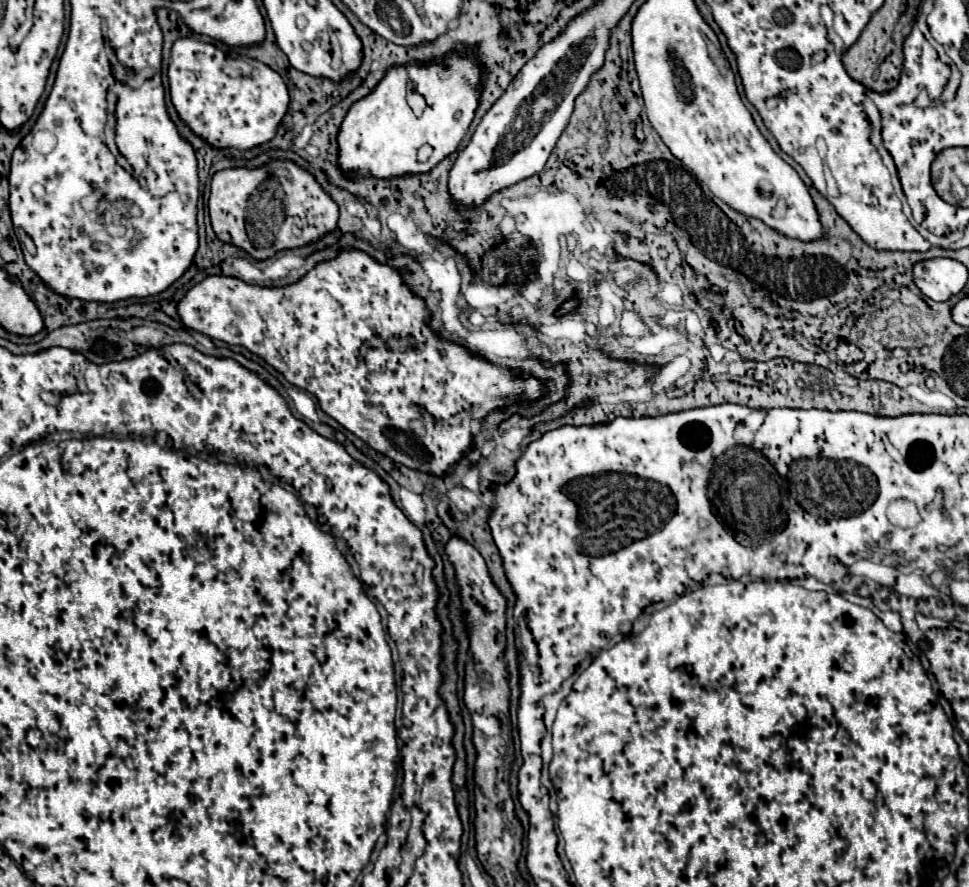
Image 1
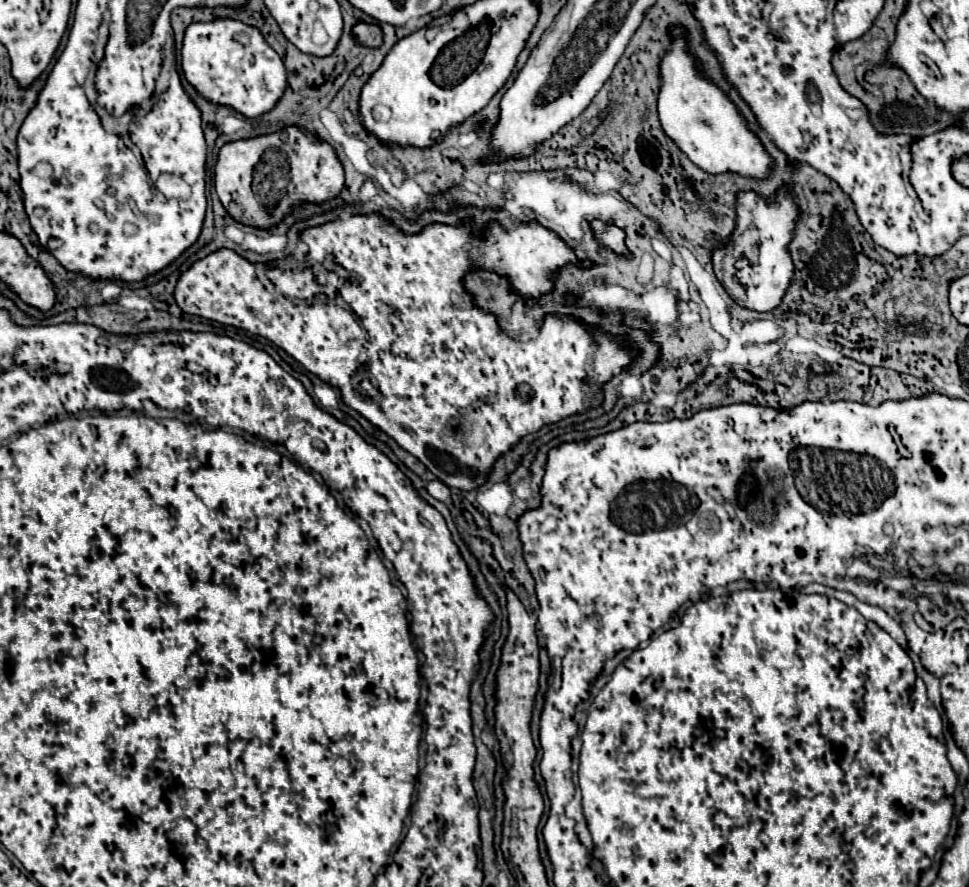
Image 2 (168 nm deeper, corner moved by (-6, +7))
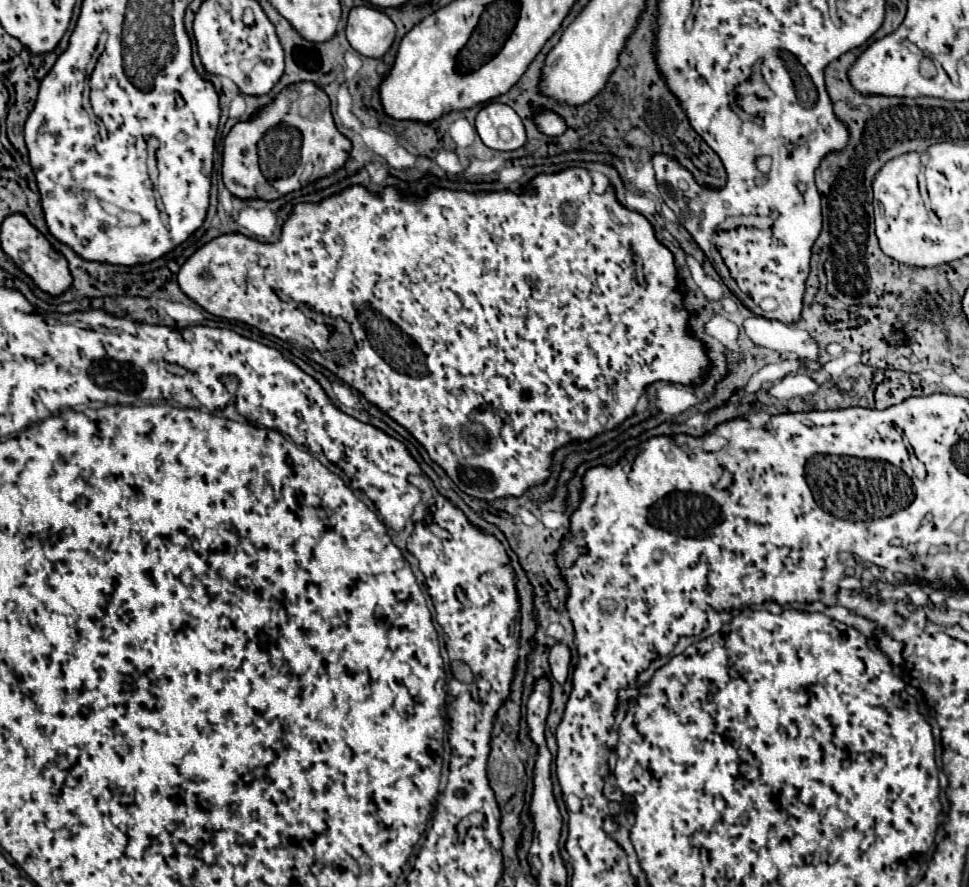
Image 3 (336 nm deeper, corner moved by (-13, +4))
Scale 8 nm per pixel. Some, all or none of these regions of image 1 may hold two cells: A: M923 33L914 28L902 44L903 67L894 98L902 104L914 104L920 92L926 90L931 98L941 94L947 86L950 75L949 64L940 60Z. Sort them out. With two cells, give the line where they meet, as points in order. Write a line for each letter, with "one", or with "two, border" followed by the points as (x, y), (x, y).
A: one

